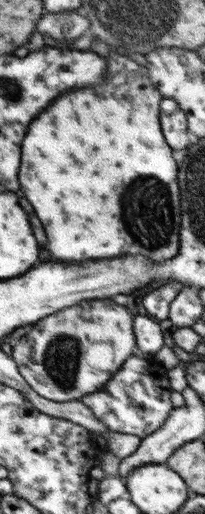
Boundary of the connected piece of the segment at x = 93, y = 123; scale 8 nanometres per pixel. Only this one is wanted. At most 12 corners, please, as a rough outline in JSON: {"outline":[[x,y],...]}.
{"outline":[[149,69],[31,124],[23,192],[61,262],[179,254]]}

